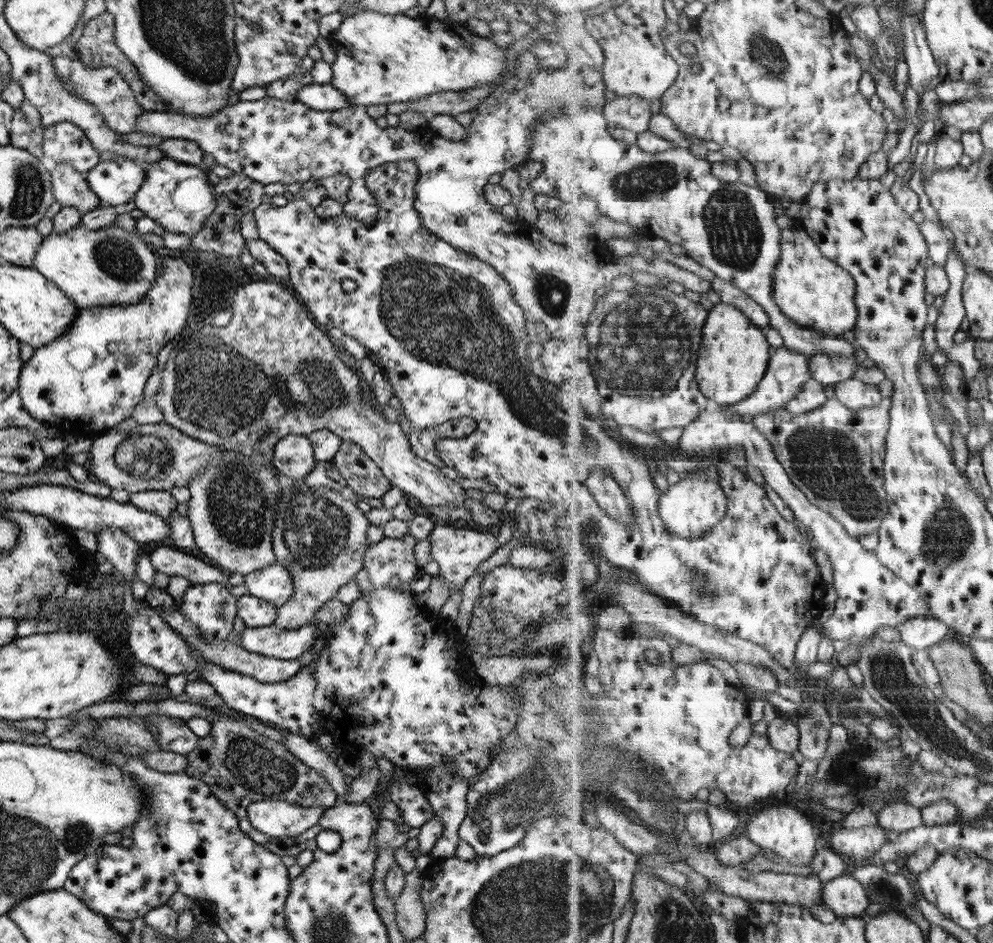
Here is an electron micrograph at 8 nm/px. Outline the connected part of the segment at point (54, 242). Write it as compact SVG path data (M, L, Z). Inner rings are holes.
M81 223L71 230L42 237L33 255L33 266L52 282L79 309L137 305L155 278L158 254L153 253L138 234L115 224L87 230Z

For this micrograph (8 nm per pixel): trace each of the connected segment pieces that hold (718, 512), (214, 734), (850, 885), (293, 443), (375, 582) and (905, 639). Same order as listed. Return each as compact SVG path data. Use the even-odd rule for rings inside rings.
M685 476L661 493L659 506L660 517L669 532L681 538L701 538L724 520L728 498L718 481Z
M226 715L223 721L213 722L210 726L209 734L198 737L193 750L186 754L186 767L181 773L205 783L211 795L237 818L239 831L277 857L297 857L299 852L315 850L317 846L313 838L299 840L307 836L297 836L295 846L273 844L274 838L269 838L269 835L259 832L249 824L247 808L261 800L285 800L303 808L315 807L321 811L327 810L338 804L336 794L329 788L327 780L323 780L316 770L305 766L280 742L249 730L247 726L234 720L234 717Z
M852 874L841 875L822 884L822 900L836 916L837 920L842 918L862 918L865 919L865 910L871 904L867 896L863 883Z
M287 434L273 446L273 468L285 478L296 480L310 472L315 464L313 447L303 435Z
M406 534L401 538L383 537L377 544L367 546L362 554L361 568L353 579L354 584L359 586L359 593L367 594L371 590L389 586L399 588L405 594L411 594L409 582L419 570L413 558L413 545L416 541L411 535Z
M915 615L904 623L897 624L900 640L912 650L928 649L951 635L948 624L934 615Z

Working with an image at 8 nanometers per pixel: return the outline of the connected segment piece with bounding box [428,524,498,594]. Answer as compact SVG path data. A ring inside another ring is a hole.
M436 524L428 536L431 558L438 566L438 576L457 589L457 594L463 583L477 570L478 564L489 558L498 548L496 537L491 534L477 532L474 529L453 528Z

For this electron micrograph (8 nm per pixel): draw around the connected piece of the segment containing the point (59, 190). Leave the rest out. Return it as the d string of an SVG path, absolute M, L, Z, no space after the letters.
M57 163L48 173L53 198L59 202L61 207L75 207L82 215L101 203L93 194L92 189L88 187L81 173L70 164Z

